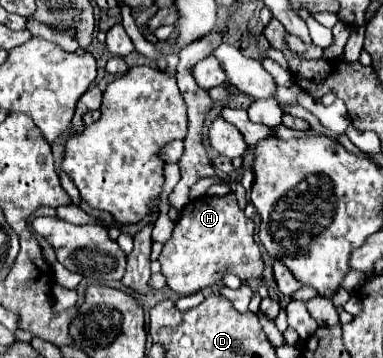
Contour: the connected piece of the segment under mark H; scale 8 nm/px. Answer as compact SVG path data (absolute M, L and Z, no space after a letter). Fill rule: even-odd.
M234 193L224 197L206 195L188 203L188 207L182 209L170 241L164 243L160 265L168 287L178 295L190 295L208 285L216 285L226 273L234 273L242 281L250 281L258 279L264 271L260 247L254 241L254 221L238 207Z

